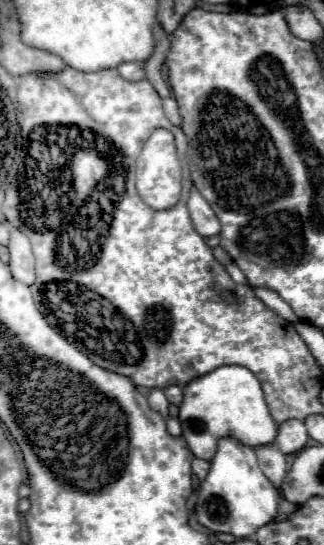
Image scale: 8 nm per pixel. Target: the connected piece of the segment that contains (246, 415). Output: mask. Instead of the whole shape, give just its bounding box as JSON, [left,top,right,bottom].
[179,365,277,461]

